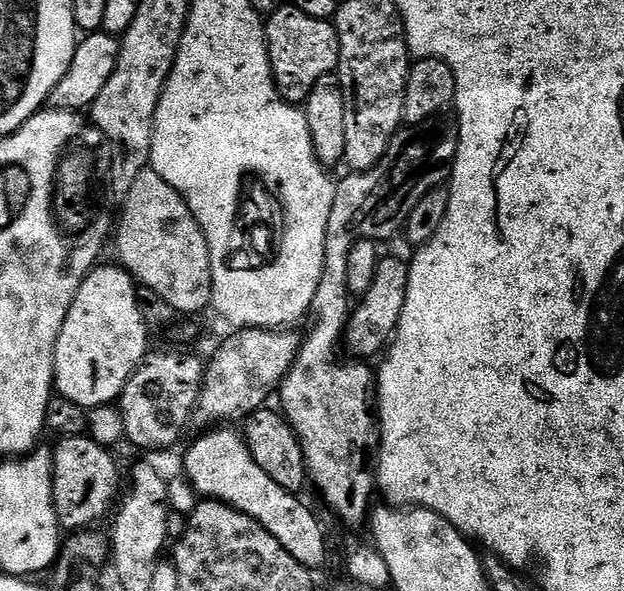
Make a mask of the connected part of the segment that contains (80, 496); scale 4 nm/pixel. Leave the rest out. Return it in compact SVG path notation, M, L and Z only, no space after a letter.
M88 436L58 438L54 455L54 507L59 527L66 532L82 532L106 513L111 513L118 494L118 466L107 447L96 444Z

